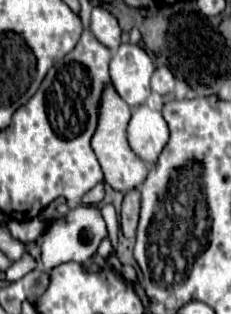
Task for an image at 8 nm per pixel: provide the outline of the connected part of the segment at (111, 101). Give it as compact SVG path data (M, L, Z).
M110 84L104 86L102 98L98 104L98 126L92 136L92 150L104 170L104 182L110 184L114 190L122 190L122 192L128 192L130 188L140 186L148 174L144 162L132 152L126 140L128 122L130 122L130 106L118 96L118 92Z

